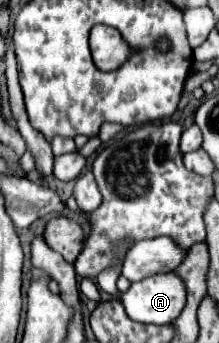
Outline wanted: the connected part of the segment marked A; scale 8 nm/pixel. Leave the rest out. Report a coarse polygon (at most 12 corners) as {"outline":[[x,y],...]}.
{"outline":[[176,273],[132,283],[120,301],[132,321],[166,325],[182,313]]}

